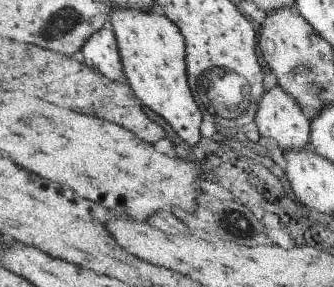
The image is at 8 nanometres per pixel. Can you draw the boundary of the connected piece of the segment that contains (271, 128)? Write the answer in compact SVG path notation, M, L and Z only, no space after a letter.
M278 84L257 99L254 123L259 135L274 139L282 153L308 145L309 119Z

